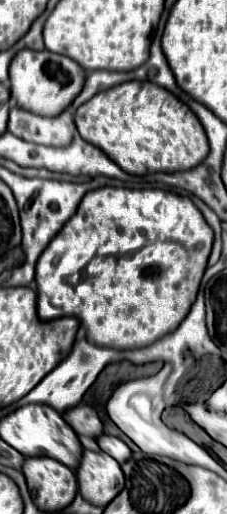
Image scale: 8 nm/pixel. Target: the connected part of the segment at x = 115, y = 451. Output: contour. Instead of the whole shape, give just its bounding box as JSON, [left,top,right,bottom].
[97,434,131,464]

